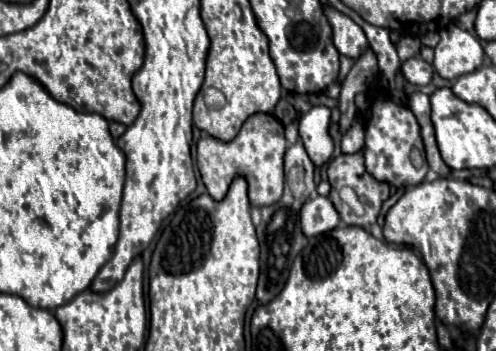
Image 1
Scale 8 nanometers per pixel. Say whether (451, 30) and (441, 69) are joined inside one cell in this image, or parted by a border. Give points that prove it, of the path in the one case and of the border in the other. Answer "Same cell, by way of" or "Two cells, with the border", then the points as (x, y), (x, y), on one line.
Same cell, by way of (455, 50), (440, 68)

